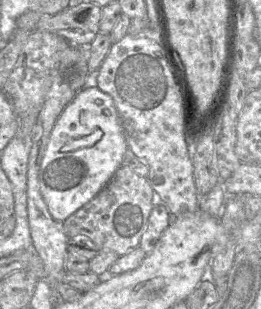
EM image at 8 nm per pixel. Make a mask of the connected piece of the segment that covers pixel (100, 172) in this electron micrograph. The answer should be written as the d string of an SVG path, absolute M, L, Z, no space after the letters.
M98 86L82 88L56 121L40 165L40 192L51 216L64 222L93 199L123 165L127 148L113 98Z

